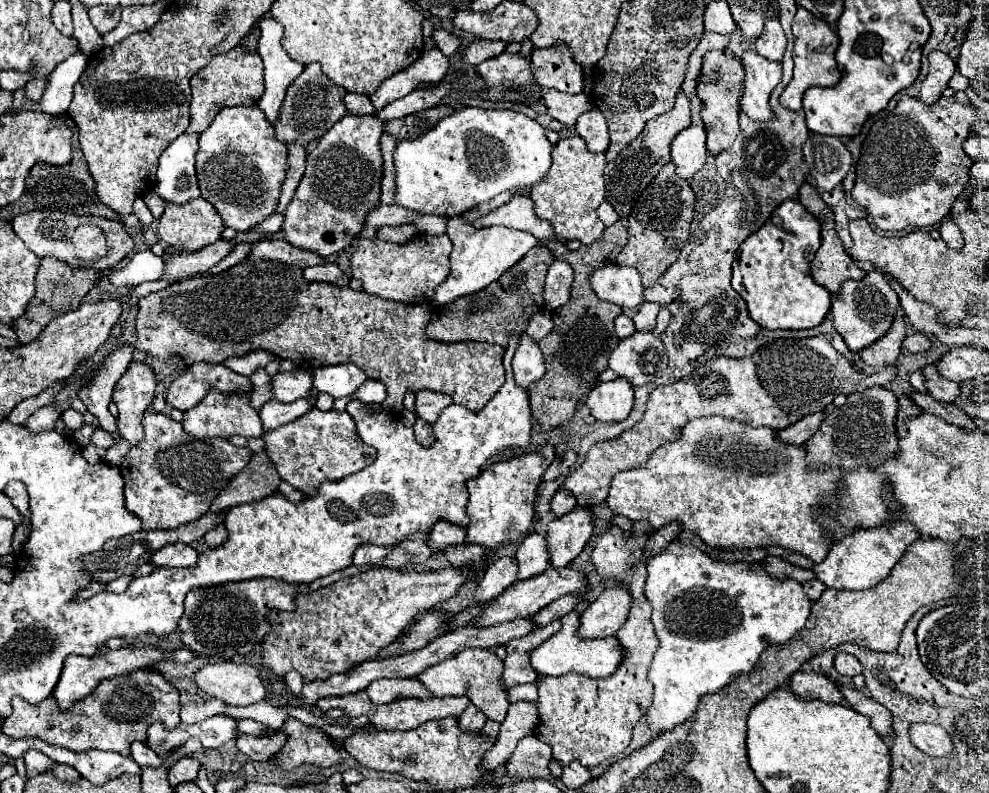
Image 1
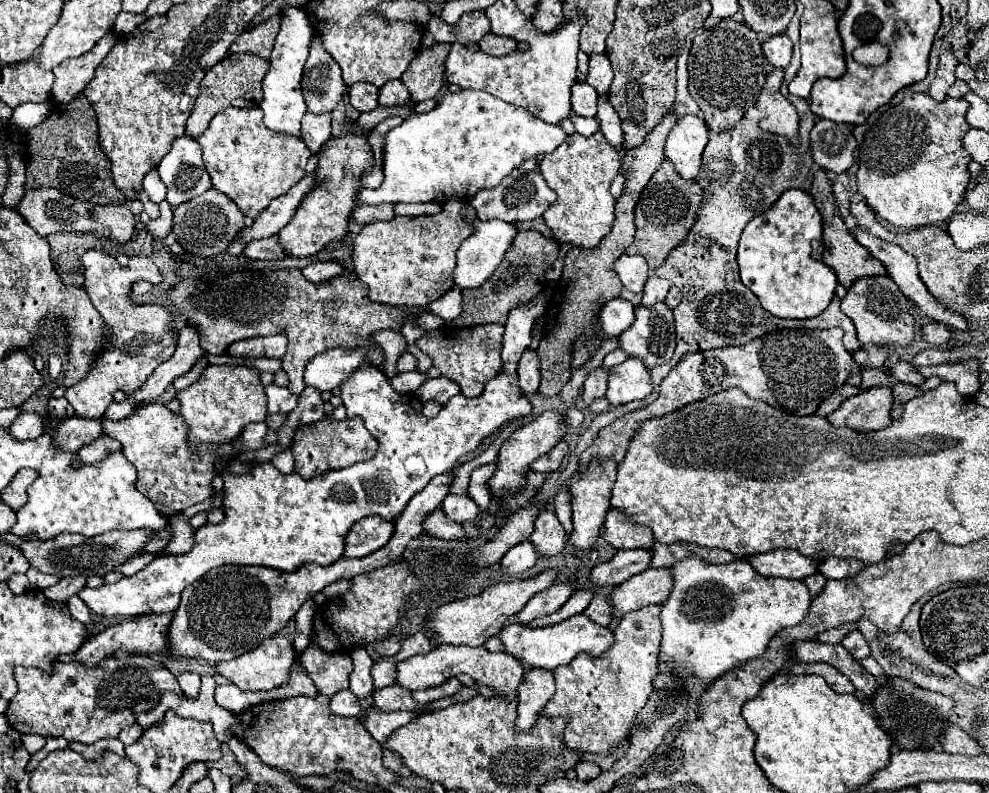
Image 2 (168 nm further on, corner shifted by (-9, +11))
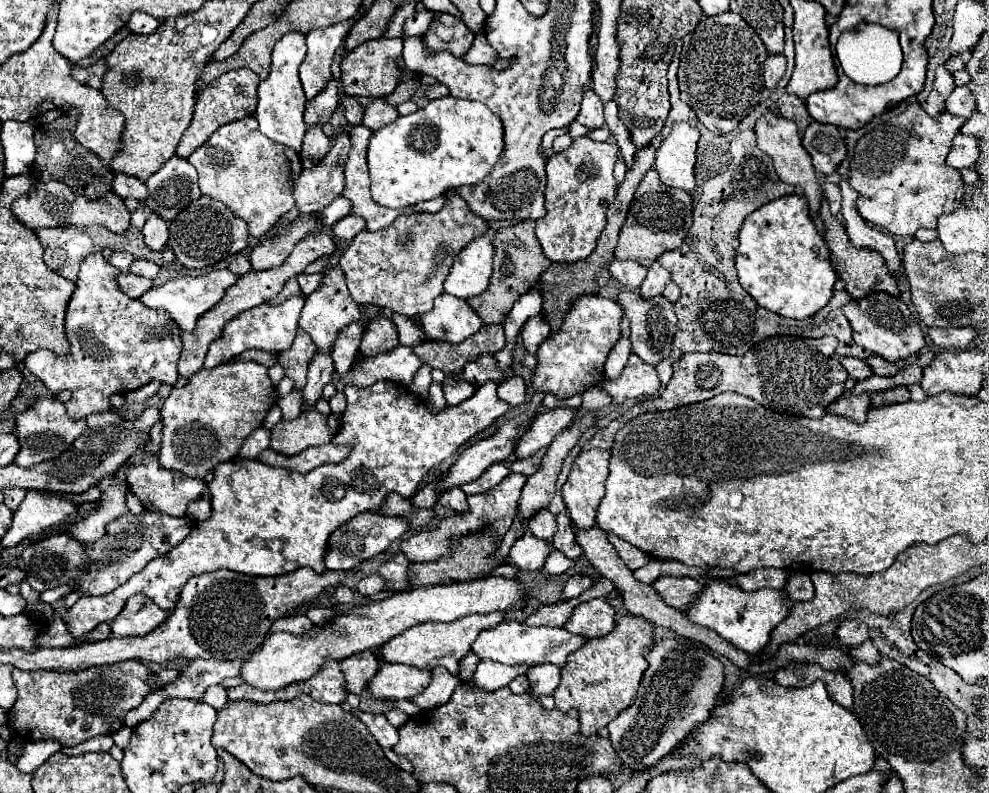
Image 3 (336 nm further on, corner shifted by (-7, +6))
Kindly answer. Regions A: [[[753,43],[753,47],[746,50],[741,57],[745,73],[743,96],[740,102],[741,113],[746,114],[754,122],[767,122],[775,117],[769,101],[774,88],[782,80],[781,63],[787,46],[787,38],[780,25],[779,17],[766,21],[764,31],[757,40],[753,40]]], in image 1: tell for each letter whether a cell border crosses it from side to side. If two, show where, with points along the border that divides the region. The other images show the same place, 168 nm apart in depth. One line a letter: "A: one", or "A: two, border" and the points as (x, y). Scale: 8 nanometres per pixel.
A: two, border (751, 48), (762, 57), (780, 63)

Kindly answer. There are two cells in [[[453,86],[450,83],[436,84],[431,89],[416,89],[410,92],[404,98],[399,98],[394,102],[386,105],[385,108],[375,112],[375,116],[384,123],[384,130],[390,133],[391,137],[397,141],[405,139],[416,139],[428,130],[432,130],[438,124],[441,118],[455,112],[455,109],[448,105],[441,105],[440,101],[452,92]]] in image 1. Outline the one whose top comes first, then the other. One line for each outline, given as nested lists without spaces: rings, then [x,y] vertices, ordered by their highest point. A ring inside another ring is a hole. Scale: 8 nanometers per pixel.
[[[450,83],[436,84],[435,88],[431,89],[418,88],[404,98],[390,102],[382,110],[375,112],[375,116],[384,124],[390,120],[405,118],[412,113],[441,105],[440,101],[452,90],[453,86]]]
[[[438,105],[434,108],[421,110],[406,116],[405,118],[390,120],[384,124],[384,130],[390,133],[397,141],[405,139],[416,139],[428,130],[432,130],[441,118],[455,112],[455,109],[448,105]]]

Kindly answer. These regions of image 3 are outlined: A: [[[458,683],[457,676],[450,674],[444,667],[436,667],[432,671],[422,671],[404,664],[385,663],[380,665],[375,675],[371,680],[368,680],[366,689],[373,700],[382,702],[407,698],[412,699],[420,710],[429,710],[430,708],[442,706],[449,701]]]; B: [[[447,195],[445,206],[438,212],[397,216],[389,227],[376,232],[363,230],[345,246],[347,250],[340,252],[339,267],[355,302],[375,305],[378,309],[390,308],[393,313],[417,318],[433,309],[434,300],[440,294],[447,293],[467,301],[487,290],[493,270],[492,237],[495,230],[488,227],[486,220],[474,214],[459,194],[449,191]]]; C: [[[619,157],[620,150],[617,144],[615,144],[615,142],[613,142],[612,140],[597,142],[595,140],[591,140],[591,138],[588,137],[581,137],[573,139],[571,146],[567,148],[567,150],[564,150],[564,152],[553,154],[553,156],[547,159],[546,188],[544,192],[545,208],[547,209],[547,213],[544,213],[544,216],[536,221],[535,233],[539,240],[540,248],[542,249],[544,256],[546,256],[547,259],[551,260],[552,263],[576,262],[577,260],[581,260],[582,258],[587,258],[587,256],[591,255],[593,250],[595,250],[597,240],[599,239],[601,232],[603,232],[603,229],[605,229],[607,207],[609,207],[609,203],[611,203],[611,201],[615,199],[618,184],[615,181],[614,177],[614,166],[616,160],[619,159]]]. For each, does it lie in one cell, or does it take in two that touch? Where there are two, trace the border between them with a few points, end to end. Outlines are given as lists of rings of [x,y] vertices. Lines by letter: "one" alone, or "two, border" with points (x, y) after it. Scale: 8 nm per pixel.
A: two, border (432, 671), (427, 685), (411, 698)
B: two, border (488, 227), (481, 236), (475, 237), (456, 256), (448, 274), (444, 278), (444, 292)
C: one

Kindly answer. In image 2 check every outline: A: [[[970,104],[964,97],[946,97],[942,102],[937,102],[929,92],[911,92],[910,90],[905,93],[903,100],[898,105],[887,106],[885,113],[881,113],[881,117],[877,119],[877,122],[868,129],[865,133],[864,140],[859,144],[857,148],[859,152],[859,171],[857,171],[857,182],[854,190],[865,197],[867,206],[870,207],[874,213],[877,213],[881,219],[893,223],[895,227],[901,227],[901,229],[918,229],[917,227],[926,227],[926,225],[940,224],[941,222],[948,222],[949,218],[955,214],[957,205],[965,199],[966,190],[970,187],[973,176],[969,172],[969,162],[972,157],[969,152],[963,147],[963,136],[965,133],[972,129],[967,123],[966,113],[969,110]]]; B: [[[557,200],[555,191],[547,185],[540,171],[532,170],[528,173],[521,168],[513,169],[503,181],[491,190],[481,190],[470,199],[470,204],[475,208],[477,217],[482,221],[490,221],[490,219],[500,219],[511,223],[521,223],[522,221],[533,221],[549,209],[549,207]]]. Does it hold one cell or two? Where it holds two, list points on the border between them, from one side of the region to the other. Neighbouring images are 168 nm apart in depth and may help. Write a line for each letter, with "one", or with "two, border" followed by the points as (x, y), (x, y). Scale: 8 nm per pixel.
A: one
B: one

